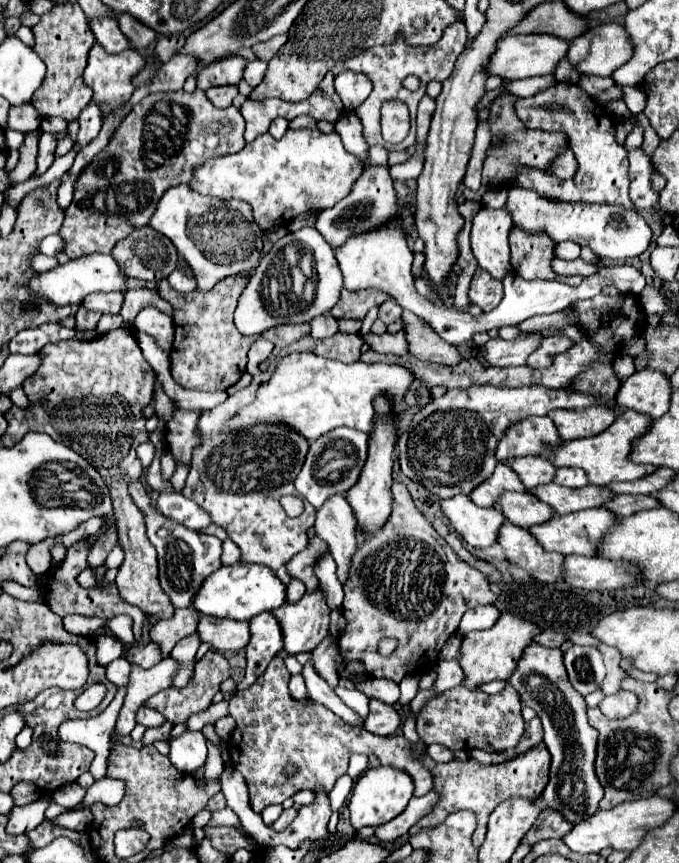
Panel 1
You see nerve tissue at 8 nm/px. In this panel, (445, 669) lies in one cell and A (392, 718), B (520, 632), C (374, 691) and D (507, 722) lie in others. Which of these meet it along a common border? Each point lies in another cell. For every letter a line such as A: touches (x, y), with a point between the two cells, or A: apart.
A: apart
B: touches (463, 671)
C: apart
D: touches (449, 689)

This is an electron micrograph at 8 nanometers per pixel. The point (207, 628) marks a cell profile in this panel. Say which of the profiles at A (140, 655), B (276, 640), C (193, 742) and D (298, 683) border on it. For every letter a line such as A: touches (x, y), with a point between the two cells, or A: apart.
A: apart
B: touches (249, 635)
C: apart
D: apart

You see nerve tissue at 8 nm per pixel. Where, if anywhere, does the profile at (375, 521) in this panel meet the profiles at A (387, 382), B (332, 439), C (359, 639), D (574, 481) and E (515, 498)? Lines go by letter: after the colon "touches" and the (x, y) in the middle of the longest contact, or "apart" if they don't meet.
A: touches (375, 410)
B: touches (363, 465)
C: touches (387, 520)
D: apart
E: apart

